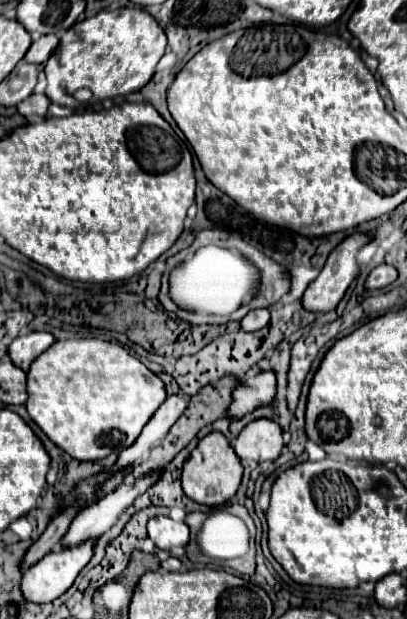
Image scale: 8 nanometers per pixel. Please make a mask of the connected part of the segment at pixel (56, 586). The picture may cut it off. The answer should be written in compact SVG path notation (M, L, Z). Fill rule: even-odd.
M97 539L83 541L81 545L73 545L73 547L55 549L51 553L47 553L35 565L31 565L29 569L25 569L23 579L21 579L21 591L23 591L25 599L27 601L33 601L33 603L49 603L49 601L55 601L59 595L63 595L73 585L73 581L79 575L79 571L91 561L95 541Z

